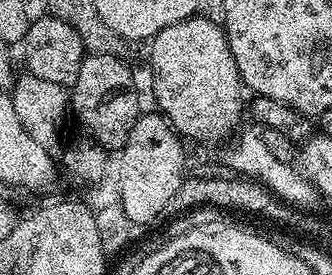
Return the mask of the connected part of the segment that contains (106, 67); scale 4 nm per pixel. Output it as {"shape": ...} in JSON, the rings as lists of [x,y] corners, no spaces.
{"shape":[[[84,54],[81,73],[69,88],[69,107],[79,118],[79,123],[88,131],[90,138],[108,152],[118,152],[125,145],[133,125],[139,120],[139,91],[131,71],[122,63],[118,54]]]}

